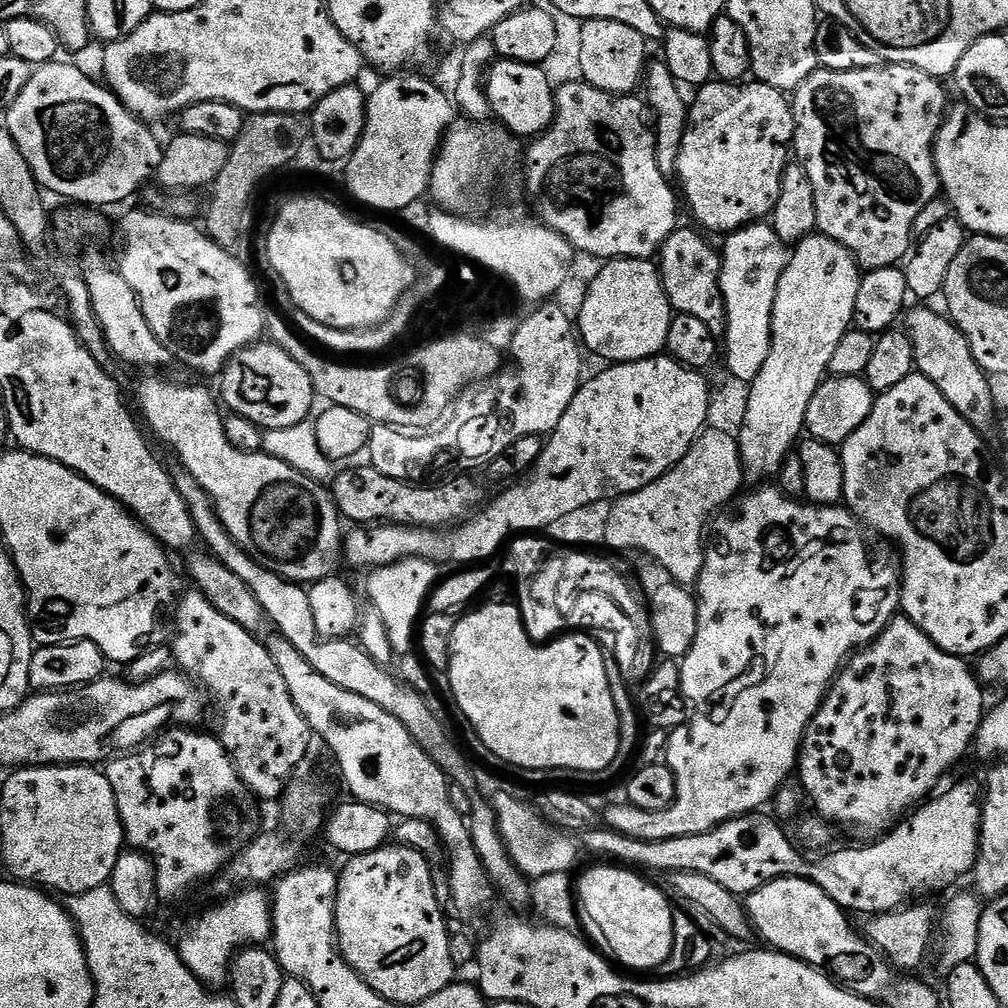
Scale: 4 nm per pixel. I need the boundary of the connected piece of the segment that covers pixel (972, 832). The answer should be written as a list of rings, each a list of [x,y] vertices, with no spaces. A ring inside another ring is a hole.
[[[956,784],[953,788],[946,788],[933,795],[923,806],[917,807],[907,817],[908,824],[897,823],[891,831],[881,835],[877,844],[829,851],[824,854],[829,856],[813,864],[803,856],[805,853],[794,840],[792,845],[791,838],[780,825],[783,823],[775,815],[767,816],[764,810],[727,820],[706,834],[640,840],[622,835],[612,828],[609,831],[599,828],[579,833],[578,844],[583,851],[611,855],[616,859],[613,861],[628,866],[638,864],[652,870],[662,870],[665,874],[706,874],[706,878],[714,878],[718,886],[726,886],[730,894],[741,898],[747,898],[751,892],[775,880],[797,876],[803,880],[813,880],[849,914],[894,912],[927,897],[924,896],[927,892],[950,887],[955,880],[962,879],[967,872],[969,875],[976,867],[980,850],[981,789],[972,784]]]

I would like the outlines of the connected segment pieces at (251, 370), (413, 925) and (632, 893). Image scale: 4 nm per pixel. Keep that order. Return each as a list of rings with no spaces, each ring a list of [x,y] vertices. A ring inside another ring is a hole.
[[[257,342],[234,353],[219,380],[219,395],[222,400],[224,395],[227,411],[254,422],[261,430],[305,423],[313,415],[312,403],[318,400],[310,374],[306,374],[306,370],[302,370],[286,350],[271,342]]]
[[[385,846],[374,850],[370,854],[353,856],[345,864],[348,865],[346,865],[344,869],[342,867],[339,869],[336,882],[336,942],[340,945],[340,952],[344,956],[344,961],[346,961],[379,996],[386,998],[393,1006],[400,1006],[400,1004],[418,1006],[426,998],[438,994],[438,990],[442,990],[447,984],[453,983],[453,981],[457,979],[457,976],[456,964],[452,961],[452,944],[450,942],[452,940],[450,939],[450,933],[446,923],[446,915],[444,916],[444,914],[446,914],[445,909],[440,906],[434,894],[434,886],[432,885],[434,868],[427,857],[416,849],[401,846]]]
[[[624,866],[612,867],[616,868],[592,868],[581,878],[580,900],[578,896],[579,927],[586,933],[587,939],[617,965],[625,964],[626,967],[633,968],[636,971],[633,973],[636,974],[651,973],[658,966],[662,966],[666,958],[670,958],[670,950],[674,946],[673,905],[668,905],[667,898],[654,885],[647,884],[640,876],[635,876],[632,873],[635,871]]]

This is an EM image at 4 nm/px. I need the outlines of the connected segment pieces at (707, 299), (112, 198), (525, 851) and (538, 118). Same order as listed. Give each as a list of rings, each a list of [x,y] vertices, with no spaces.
[[[677,227],[658,253],[660,280],[677,313],[685,312],[710,326],[710,334],[717,338],[724,334],[724,299],[720,289],[721,253],[708,245],[707,235],[699,236],[695,227]]]
[[[55,60],[41,64],[32,71],[29,82],[14,105],[5,113],[4,126],[15,145],[30,163],[36,183],[50,191],[76,200],[90,208],[110,206],[128,199],[148,178],[153,177],[162,151],[151,128],[135,117],[110,88],[94,82],[74,64]]]
[[[501,790],[491,797],[491,806],[496,812],[497,830],[504,840],[509,858],[524,876],[537,878],[555,872],[571,873],[576,864],[578,844],[569,833],[544,819],[539,808],[511,796],[507,790]]]
[[[497,59],[487,69],[483,85],[486,98],[492,107],[491,115],[503,127],[507,128],[513,137],[535,138],[550,127],[556,116],[554,84],[548,81],[544,70],[538,64],[523,64],[522,62],[501,59]]]

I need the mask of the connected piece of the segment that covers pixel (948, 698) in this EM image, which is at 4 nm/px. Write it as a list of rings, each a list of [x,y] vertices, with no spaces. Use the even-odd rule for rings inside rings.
[[[898,614],[890,623],[884,627],[884,632],[877,640],[867,644],[858,652],[853,652],[848,657],[845,665],[836,675],[832,685],[828,687],[826,698],[822,706],[814,714],[810,726],[804,735],[804,741],[800,747],[800,758],[798,761],[799,787],[803,795],[812,799],[812,804],[817,813],[823,816],[829,824],[849,824],[860,832],[876,832],[884,834],[889,831],[907,813],[915,809],[921,802],[927,801],[941,787],[940,779],[963,758],[976,743],[976,735],[980,729],[980,722],[986,715],[984,708],[984,692],[977,673],[968,669],[969,661],[959,656],[952,656],[944,652],[931,638],[923,632],[907,616]]]

